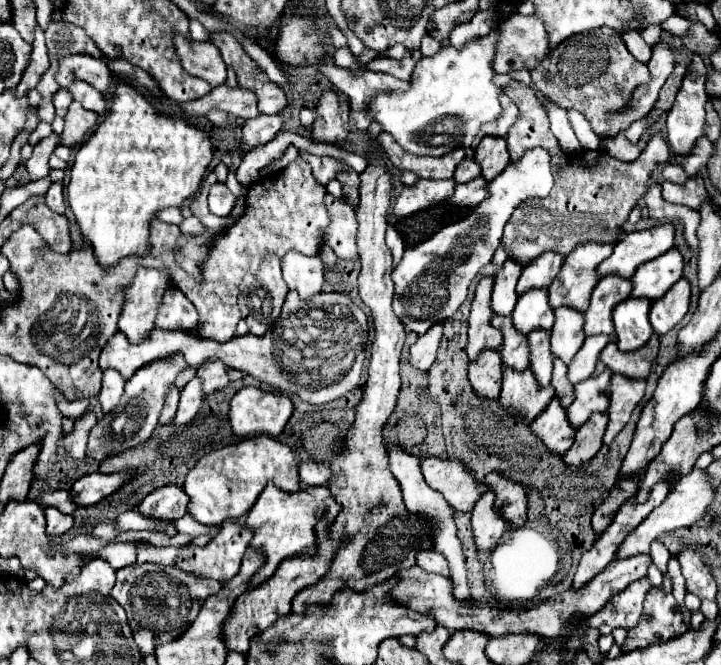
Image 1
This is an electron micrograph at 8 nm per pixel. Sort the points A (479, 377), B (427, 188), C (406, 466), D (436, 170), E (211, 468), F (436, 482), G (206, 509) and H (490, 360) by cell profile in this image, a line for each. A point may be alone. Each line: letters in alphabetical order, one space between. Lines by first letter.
A H
B
C
D
E G
F

